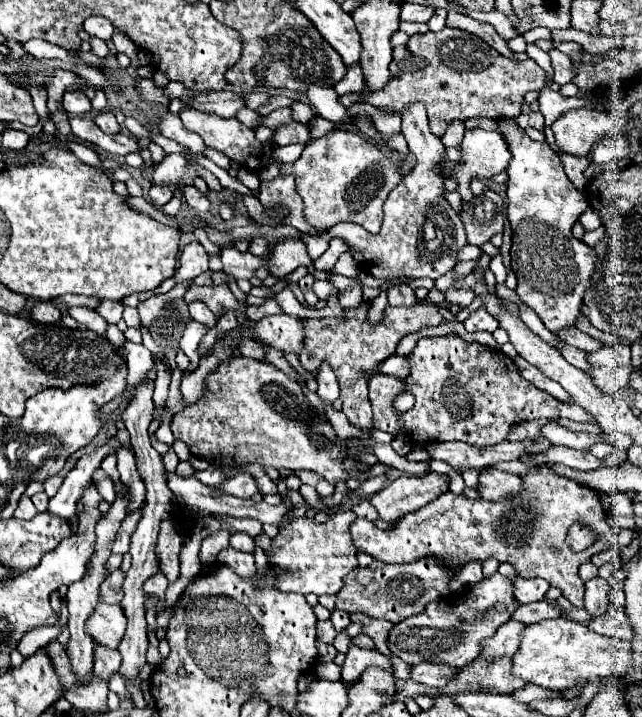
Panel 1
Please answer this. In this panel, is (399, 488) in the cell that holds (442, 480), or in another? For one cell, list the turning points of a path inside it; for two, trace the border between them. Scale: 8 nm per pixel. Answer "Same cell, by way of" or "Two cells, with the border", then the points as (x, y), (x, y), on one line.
Same cell, by way of (419, 485)

